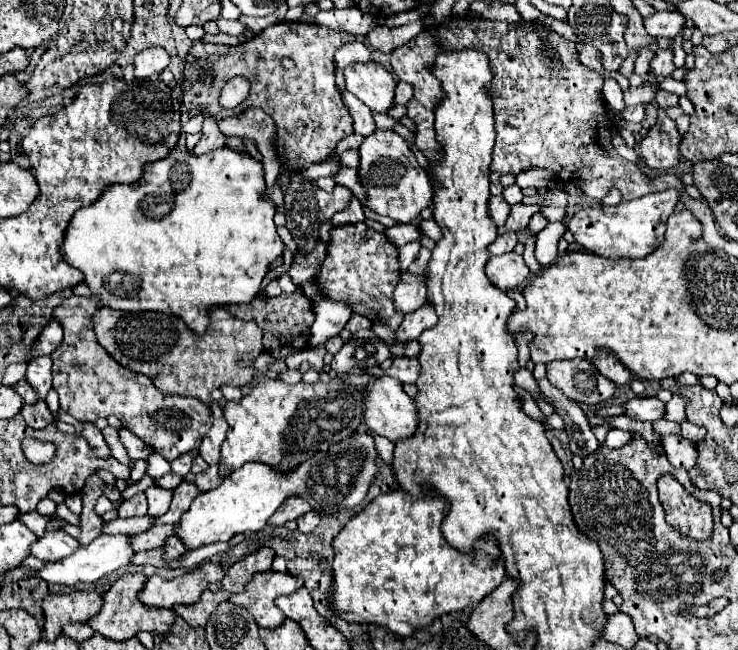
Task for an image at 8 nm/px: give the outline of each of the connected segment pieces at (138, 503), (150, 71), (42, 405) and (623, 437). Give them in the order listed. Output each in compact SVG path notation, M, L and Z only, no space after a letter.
M137 493L135 497L123 501L117 511L119 511L119 517L145 515L145 513L147 513L147 499L145 499L145 493Z
M149 47L135 55L135 77L147 79L159 75L171 63L171 55L163 47Z
M37 401L33 405L23 405L21 409L21 415L25 417L25 421L33 427L33 429L43 429L47 427L49 423L53 423L53 413L51 409L47 407L45 401Z
M609 429L609 433L607 433L607 437L605 437L605 443L603 443L603 445L617 449L617 447L623 447L625 443L629 443L629 441L631 441L631 433L629 433L629 431Z

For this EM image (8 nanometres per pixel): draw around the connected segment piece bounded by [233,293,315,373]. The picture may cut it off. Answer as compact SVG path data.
M291 293L283 299L281 295L273 299L263 299L257 295L250 304L241 305L238 310L233 311L233 315L246 321L257 321L257 325L263 329L263 351L275 359L277 373L287 369L285 365L287 355L309 349L311 325L313 325L315 315L313 315L313 305L305 293Z

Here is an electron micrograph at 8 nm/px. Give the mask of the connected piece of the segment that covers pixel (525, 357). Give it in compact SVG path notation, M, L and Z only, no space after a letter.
M523 331L523 333L517 333L515 339L517 339L517 345L519 345L519 365L525 367L525 363L529 361L529 341L531 341L531 333Z

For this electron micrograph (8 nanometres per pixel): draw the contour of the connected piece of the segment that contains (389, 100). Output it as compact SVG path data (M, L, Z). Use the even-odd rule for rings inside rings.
M357 63L345 69L347 91L359 97L373 113L387 113L395 107L395 77L379 63Z

